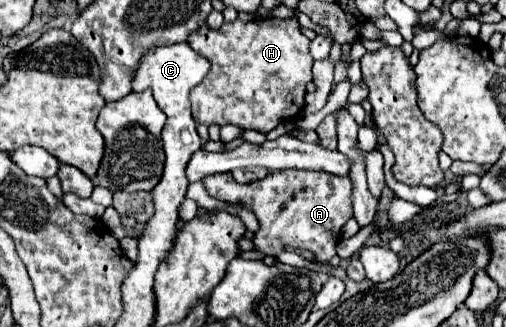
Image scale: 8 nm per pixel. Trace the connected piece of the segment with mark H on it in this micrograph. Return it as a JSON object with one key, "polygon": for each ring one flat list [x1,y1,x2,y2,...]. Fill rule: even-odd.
{"polygon":[[297,16,293,18,267,18,267,20,253,20,253,22,241,22,235,20,231,24,223,24,221,30,211,30,207,26,201,26,193,36,189,36,189,46,199,52,201,56,209,58,211,70,205,80,193,88,191,92,191,104,193,104,193,118,197,122,209,124,237,124,245,130,259,130,269,132,279,122,285,122,289,118,299,118,303,112,303,98,305,98,305,86,311,82,311,66,313,58,309,54,309,38,301,32,301,24]]}

